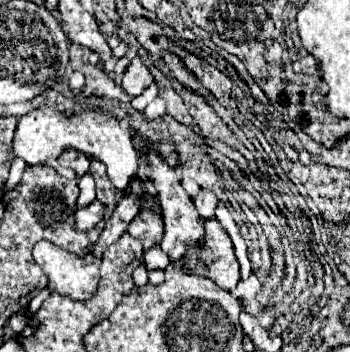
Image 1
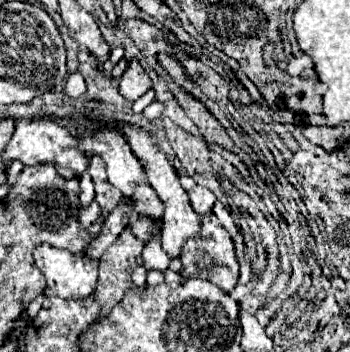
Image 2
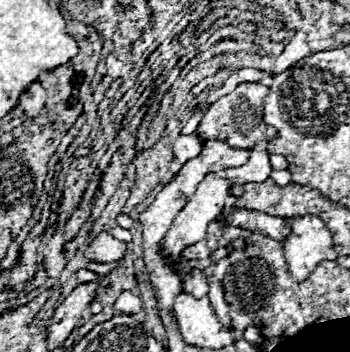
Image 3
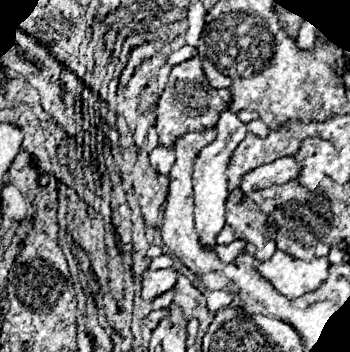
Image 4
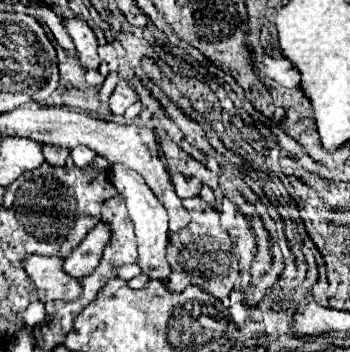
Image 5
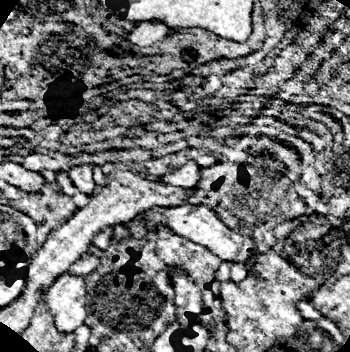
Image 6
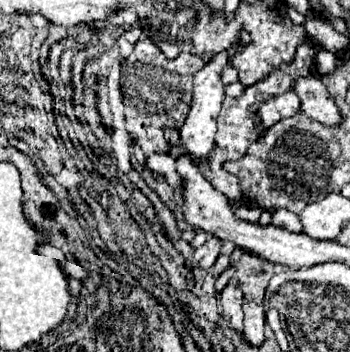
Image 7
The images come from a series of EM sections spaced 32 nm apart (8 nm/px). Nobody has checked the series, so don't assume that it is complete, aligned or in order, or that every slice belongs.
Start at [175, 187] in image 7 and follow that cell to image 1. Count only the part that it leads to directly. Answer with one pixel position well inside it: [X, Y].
[206, 202]

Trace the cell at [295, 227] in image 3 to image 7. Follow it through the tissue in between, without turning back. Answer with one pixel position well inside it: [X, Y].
[317, 103]

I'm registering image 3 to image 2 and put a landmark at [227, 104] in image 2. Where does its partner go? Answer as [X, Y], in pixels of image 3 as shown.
[89, 152]

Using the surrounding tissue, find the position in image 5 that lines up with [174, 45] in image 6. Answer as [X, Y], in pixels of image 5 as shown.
[281, 99]

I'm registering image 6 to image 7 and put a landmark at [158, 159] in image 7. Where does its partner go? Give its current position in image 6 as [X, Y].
[190, 176]

